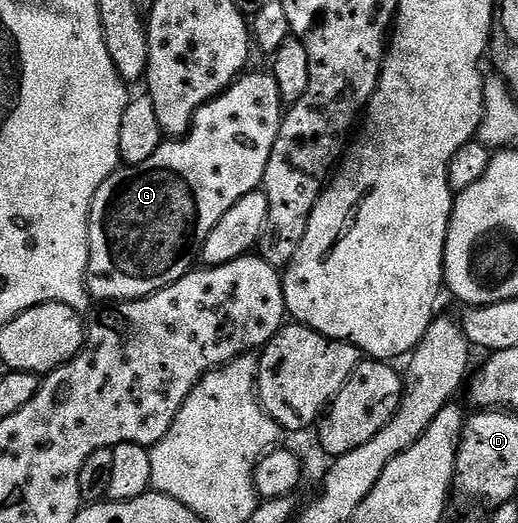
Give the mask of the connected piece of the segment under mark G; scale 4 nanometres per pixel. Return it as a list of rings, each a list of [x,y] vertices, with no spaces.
[[[246,72],[236,82],[231,83],[228,90],[224,90],[218,98],[212,98],[203,108],[199,108],[199,112],[195,112],[193,123],[189,126],[186,134],[182,134],[179,138],[162,141],[155,156],[143,160],[143,164],[114,169],[113,173],[106,177],[105,183],[95,192],[89,213],[89,267],[85,273],[85,288],[89,291],[90,299],[97,301],[98,298],[98,303],[101,304],[133,302],[137,298],[146,298],[175,284],[184,274],[188,274],[190,270],[194,269],[199,258],[199,247],[207,240],[207,236],[211,236],[211,228],[215,228],[215,224],[219,224],[219,220],[223,220],[223,216],[227,216],[229,209],[240,198],[247,196],[264,183],[267,160],[271,160],[271,148],[275,148],[275,140],[279,136],[282,117],[283,103],[279,96],[279,86],[275,84],[272,73],[252,74],[252,72]]]

